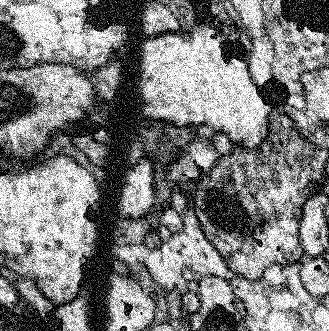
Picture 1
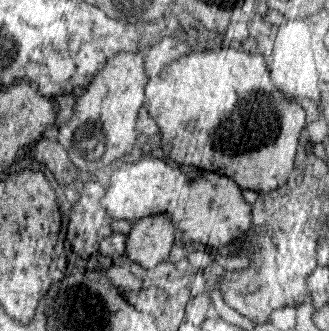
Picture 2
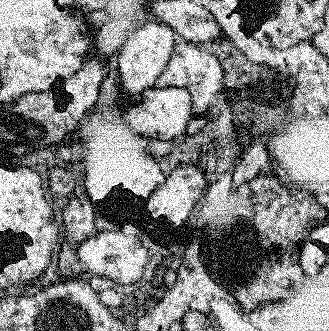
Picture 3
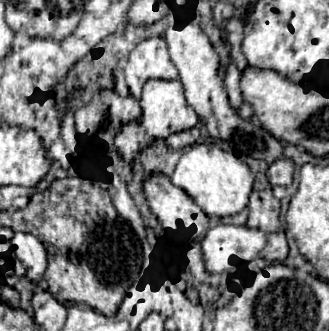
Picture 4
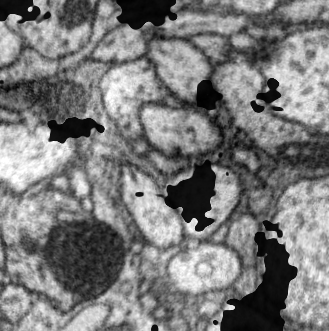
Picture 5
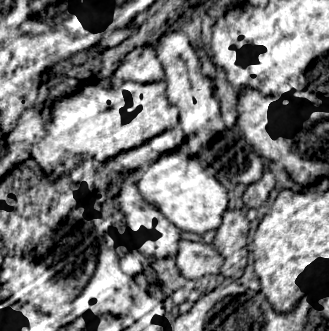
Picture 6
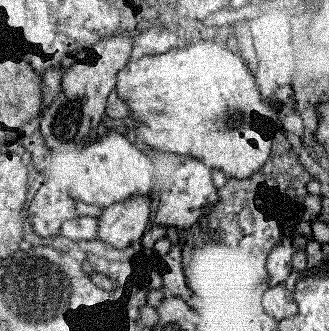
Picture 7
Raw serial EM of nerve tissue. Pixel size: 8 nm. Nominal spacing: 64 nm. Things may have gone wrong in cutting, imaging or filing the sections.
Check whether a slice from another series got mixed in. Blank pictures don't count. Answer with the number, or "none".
none

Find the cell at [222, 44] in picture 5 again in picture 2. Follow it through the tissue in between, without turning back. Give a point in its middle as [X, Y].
[65, 106]

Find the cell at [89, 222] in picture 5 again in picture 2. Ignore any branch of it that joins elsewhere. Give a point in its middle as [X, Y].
[282, 245]

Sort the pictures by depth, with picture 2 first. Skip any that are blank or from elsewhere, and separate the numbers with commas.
2, 7, 1, 6, 4, 3, 5

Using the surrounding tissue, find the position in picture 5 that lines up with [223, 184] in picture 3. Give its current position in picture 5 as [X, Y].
[100, 196]

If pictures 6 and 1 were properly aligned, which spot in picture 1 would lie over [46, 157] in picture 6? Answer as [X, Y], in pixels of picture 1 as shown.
[252, 114]

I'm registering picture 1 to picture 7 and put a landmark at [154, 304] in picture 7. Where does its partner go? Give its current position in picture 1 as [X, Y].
[196, 290]

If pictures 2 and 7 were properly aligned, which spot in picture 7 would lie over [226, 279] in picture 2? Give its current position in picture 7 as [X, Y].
[189, 266]

